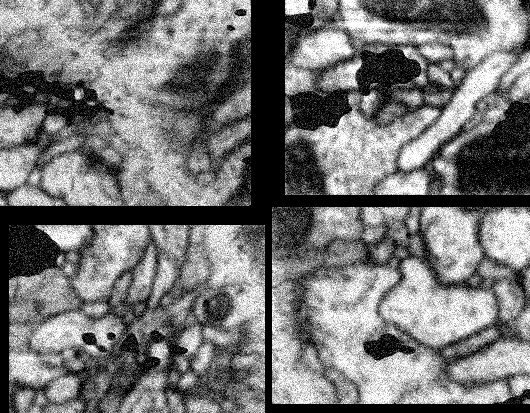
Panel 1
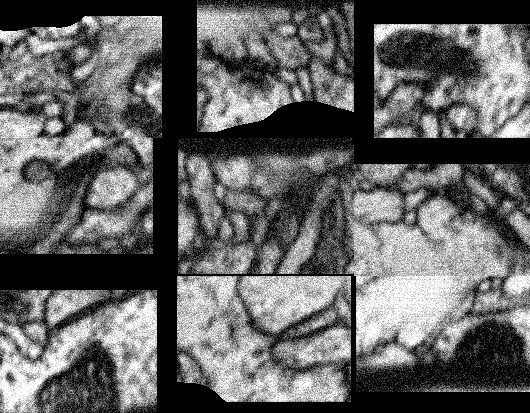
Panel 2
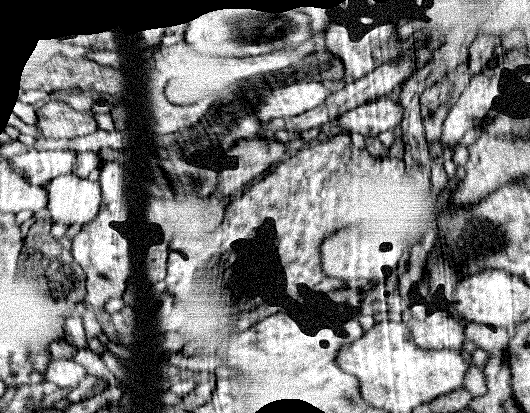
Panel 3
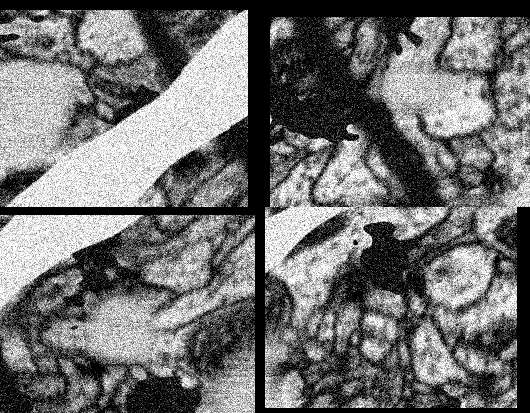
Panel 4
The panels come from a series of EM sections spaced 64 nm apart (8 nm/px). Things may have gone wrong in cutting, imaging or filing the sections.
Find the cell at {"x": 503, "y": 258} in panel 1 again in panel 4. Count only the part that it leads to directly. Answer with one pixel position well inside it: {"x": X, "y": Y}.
{"x": 452, "y": 105}

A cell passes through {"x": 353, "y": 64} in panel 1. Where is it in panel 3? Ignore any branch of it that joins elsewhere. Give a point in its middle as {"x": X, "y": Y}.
{"x": 372, "y": 118}

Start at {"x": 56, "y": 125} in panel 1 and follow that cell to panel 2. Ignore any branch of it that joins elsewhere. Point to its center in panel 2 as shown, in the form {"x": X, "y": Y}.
{"x": 52, "y": 127}

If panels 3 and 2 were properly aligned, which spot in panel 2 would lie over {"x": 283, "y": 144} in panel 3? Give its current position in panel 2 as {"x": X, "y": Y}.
{"x": 101, "y": 245}

